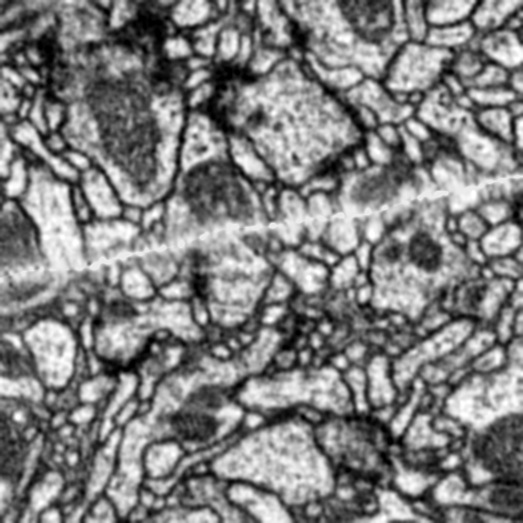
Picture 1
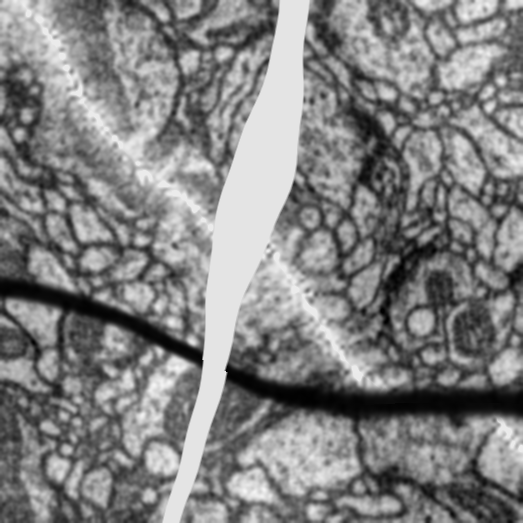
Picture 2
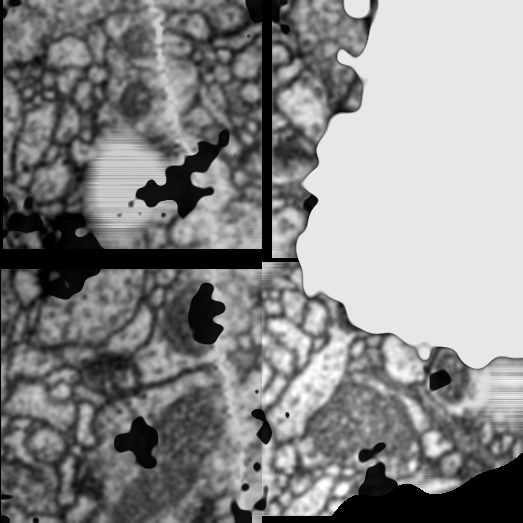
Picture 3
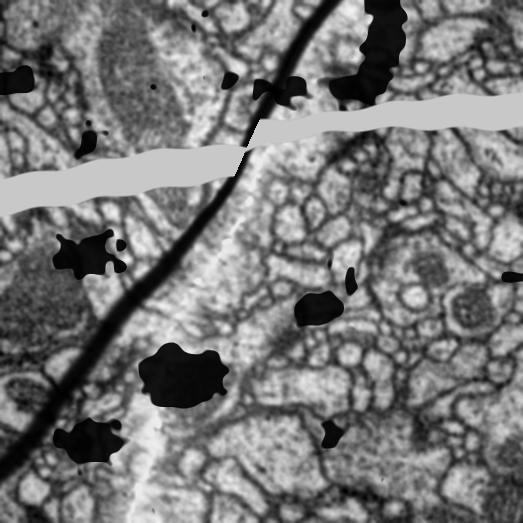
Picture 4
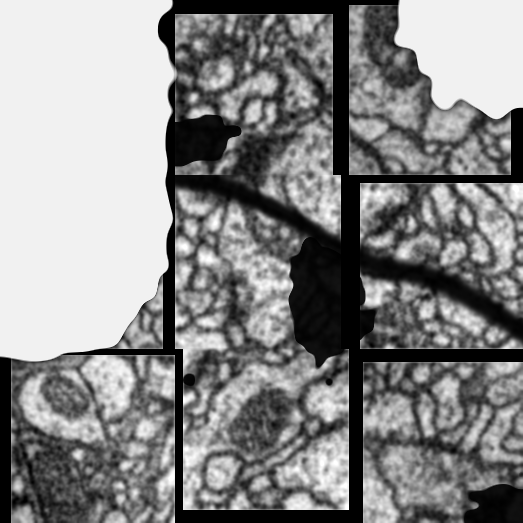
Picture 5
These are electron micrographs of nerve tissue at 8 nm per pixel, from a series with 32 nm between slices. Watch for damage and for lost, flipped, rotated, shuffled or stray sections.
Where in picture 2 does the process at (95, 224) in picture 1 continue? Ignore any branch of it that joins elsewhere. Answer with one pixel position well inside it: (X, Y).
(95, 260)

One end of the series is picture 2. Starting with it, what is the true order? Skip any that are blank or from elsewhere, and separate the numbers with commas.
2, 4, 3, 5, 1

